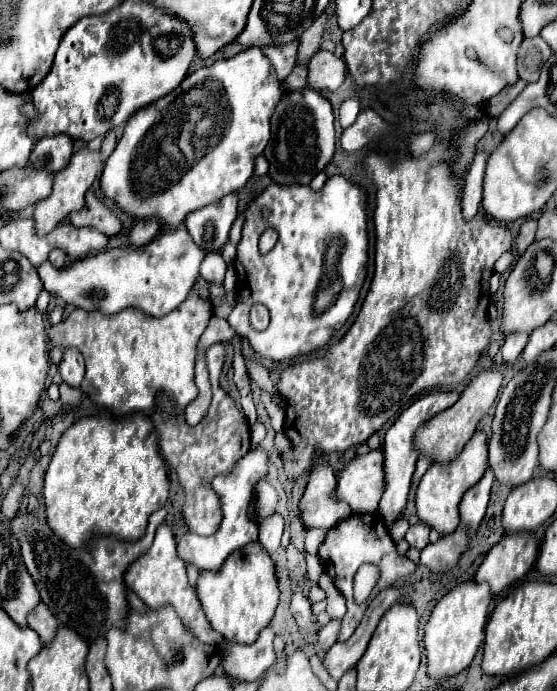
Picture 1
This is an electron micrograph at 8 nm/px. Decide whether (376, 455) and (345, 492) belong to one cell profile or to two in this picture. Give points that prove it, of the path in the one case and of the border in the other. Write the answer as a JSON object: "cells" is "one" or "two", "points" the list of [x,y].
{"cells":"one","points":[[358,469]]}

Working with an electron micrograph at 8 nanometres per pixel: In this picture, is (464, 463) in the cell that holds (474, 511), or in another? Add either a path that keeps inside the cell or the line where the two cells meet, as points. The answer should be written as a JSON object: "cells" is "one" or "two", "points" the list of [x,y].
{"cells":"two","points":[[460,525],[459,504],[467,490],[473,488],[483,478],[489,467]]}

